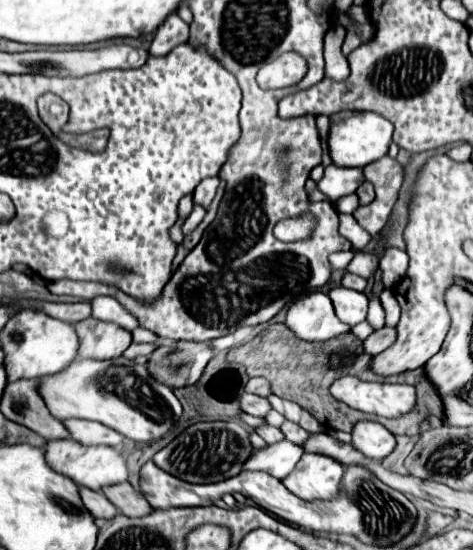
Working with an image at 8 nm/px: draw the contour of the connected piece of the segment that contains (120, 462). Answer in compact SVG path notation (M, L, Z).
M72 439L48 441L48 445L46 445L46 461L48 461L48 465L52 469L56 469L56 473L64 473L76 485L88 487L88 489L94 489L94 491L100 491L100 489L104 489L108 485L128 481L128 461L114 447L80 445L80 443L72 441Z

